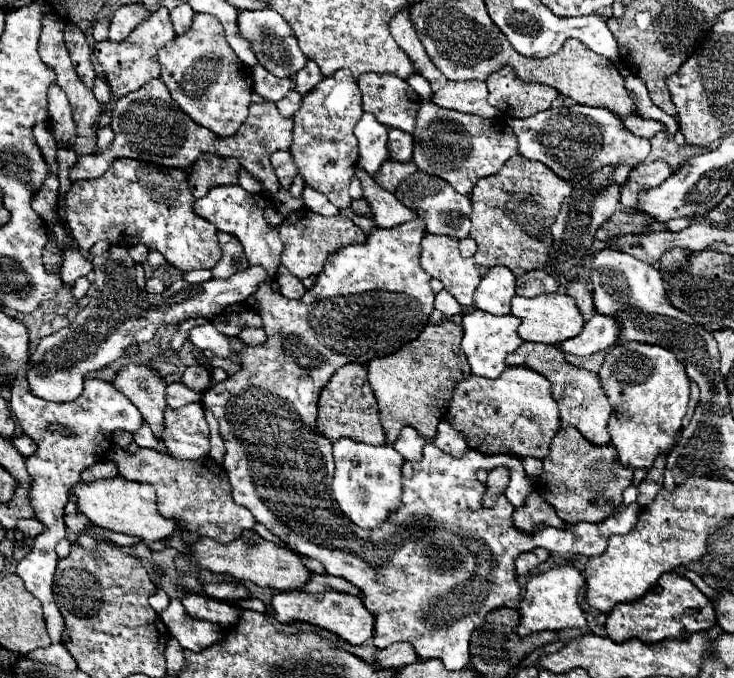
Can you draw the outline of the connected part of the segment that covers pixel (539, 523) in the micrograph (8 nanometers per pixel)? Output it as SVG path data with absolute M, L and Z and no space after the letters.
M536 492L528 496L522 508L514 510L512 522L520 532L526 532L526 534L536 534L546 526L566 528L566 522L562 522L556 516L554 508L550 508L550 504L546 504L546 500L542 500L542 496L538 496Z

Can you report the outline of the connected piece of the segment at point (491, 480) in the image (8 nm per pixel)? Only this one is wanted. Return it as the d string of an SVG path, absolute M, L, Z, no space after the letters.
M494 468L488 472L488 480L486 480L486 492L484 492L484 506L490 506L490 500L500 496L506 486L508 486L508 480L510 480L510 474L508 474L508 468Z

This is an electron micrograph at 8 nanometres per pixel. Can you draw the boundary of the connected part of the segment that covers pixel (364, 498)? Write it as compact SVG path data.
M350 438L334 442L336 474L332 480L334 498L340 510L362 528L378 528L386 516L390 516L400 504L400 478L402 478L402 456L392 446L370 446Z

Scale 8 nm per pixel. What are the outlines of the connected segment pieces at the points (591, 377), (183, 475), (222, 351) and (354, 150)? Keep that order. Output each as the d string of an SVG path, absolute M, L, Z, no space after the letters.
M524 342L518 350L510 352L510 356L506 356L506 364L508 366L526 366L526 368L532 368L538 374L542 374L546 380L552 382L552 398L558 402L560 420L564 424L578 428L582 432L582 436L586 436L592 444L610 442L606 424L612 414L612 408L602 390L602 382L600 382L598 374L574 368L574 366L566 364L566 360L564 360L562 352L558 352L558 348L548 346L548 344L534 344L534 342Z
M114 448L110 460L126 480L146 482L156 488L158 512L164 518L176 520L178 528L184 532L182 540L186 544L194 544L202 536L230 544L232 540L240 538L244 530L252 530L256 524L248 508L242 508L232 500L226 470L210 456L198 460L178 460L152 448L138 448L136 454L130 454L124 448Z
M204 324L196 326L190 332L190 342L202 350L210 350L218 358L230 358L236 354L236 350L230 344L230 338L214 328L214 324Z
M338 70L334 76L324 78L302 98L302 108L294 114L294 142L290 152L298 172L302 174L304 182L326 194L326 198L342 210L352 202L348 196L348 186L358 164L358 144L352 130L362 114L360 88L350 70Z

